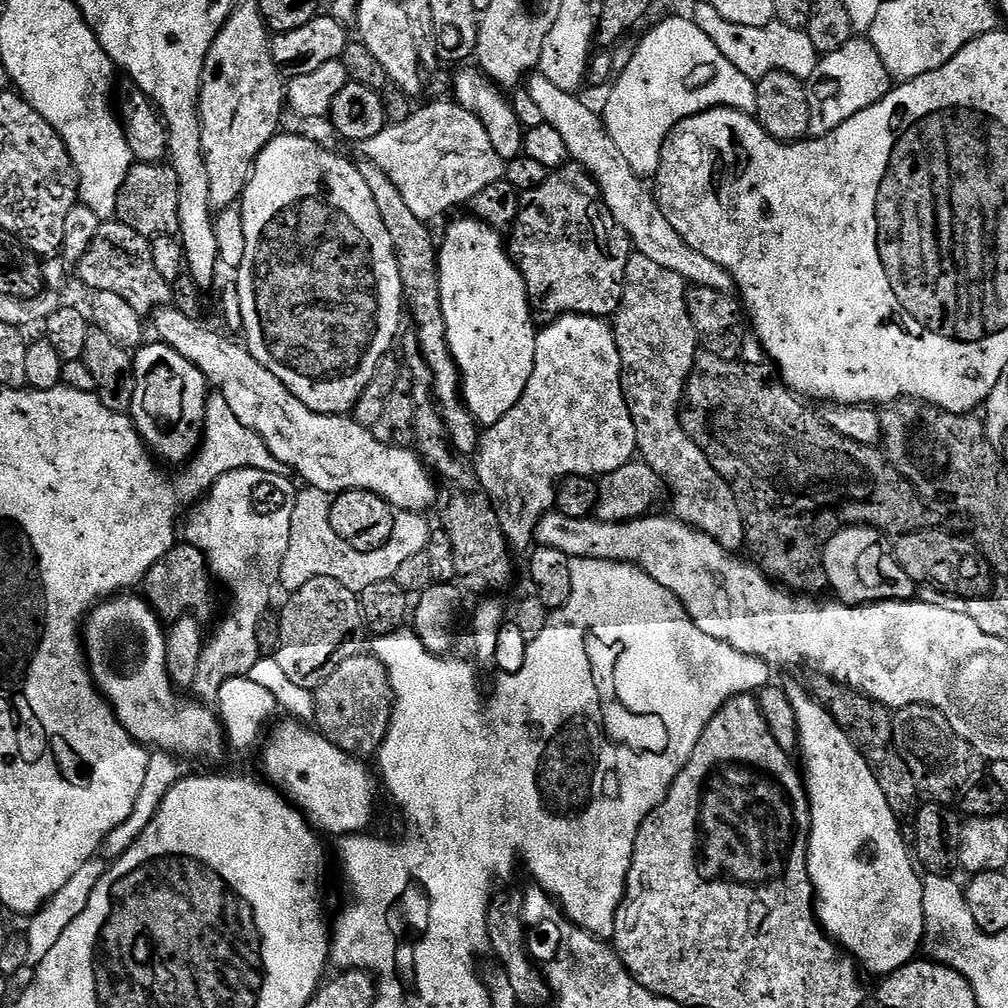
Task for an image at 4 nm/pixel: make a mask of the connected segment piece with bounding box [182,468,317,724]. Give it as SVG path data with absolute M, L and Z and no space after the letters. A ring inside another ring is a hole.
M257 468L227 472L222 474L222 478L218 478L218 482L214 482L209 492L191 509L193 512L189 514L188 521L187 516L183 521L183 543L202 550L202 554L208 559L208 571L219 583L221 580L232 591L233 596L232 613L225 618L224 625L217 630L215 636L210 636L205 643L190 690L195 694L193 697L197 701L212 704L218 698L218 691L222 688L223 682L234 677L248 676L252 682L274 695L277 707L285 715L299 723L312 724L315 723L317 716L315 693L290 681L274 656L259 660L258 628L260 619L268 608L268 587L271 586L272 580L274 584L279 577L282 558L286 558L286 550L290 550L290 521L294 519L294 502L298 491L297 485L292 485L290 481L288 476L270 474Z

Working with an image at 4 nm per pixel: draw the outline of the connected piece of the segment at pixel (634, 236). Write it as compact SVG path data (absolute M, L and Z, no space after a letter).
M539 74L527 77L526 89L534 98L535 105L542 110L544 123L554 126L554 130L562 134L569 161L579 164L591 174L592 181L600 188L610 214L614 214L618 226L626 230L626 234L632 240L633 249L639 255L650 258L650 262L663 266L666 270L674 270L674 274L680 275L689 285L706 286L710 290L719 292L733 291L732 275L722 270L718 262L710 262L706 254L698 254L698 250L694 250L694 246L687 244L678 234L678 230L674 230L674 226L666 222L649 185L648 188L644 185L647 183L637 176L630 162L626 162L622 150L618 150L614 138L610 138L601 113L589 111L587 107L582 106L577 93L558 90L558 86L550 82L550 78Z

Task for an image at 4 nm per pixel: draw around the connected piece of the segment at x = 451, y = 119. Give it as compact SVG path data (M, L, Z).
M448 98L436 100L425 108L417 107L412 116L406 118L406 122L388 124L362 145L362 152L367 159L382 168L386 178L390 178L390 182L394 182L398 190L402 190L402 199L406 201L406 206L410 206L414 218L425 222L433 222L432 220L446 215L459 204L467 205L474 194L479 194L481 190L486 190L486 186L505 179L506 162L494 150L485 126L474 113Z

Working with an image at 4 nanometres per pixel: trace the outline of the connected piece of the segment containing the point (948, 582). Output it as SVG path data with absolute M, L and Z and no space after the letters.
M929 526L918 532L895 537L894 551L898 566L902 566L902 570L906 570L906 574L910 574L910 578L918 586L937 588L939 592L962 596L967 601L988 596L993 591L993 573L971 539L963 540L952 532L943 532L940 528Z

